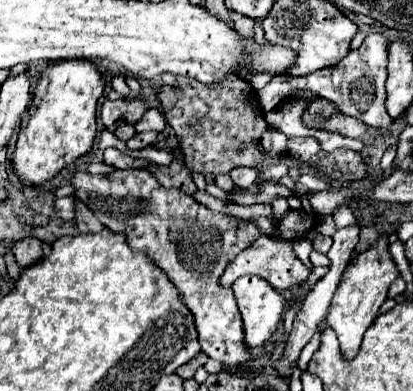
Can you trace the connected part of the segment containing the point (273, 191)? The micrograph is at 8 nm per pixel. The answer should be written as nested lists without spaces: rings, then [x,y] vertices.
[[[270,180],[270,182],[258,182],[258,188],[260,190],[254,196],[256,196],[256,202],[260,202],[260,204],[272,204],[276,198],[284,198],[284,200],[288,200],[290,196],[300,198],[300,194],[296,190],[290,190],[290,188],[278,184],[274,180]]]

